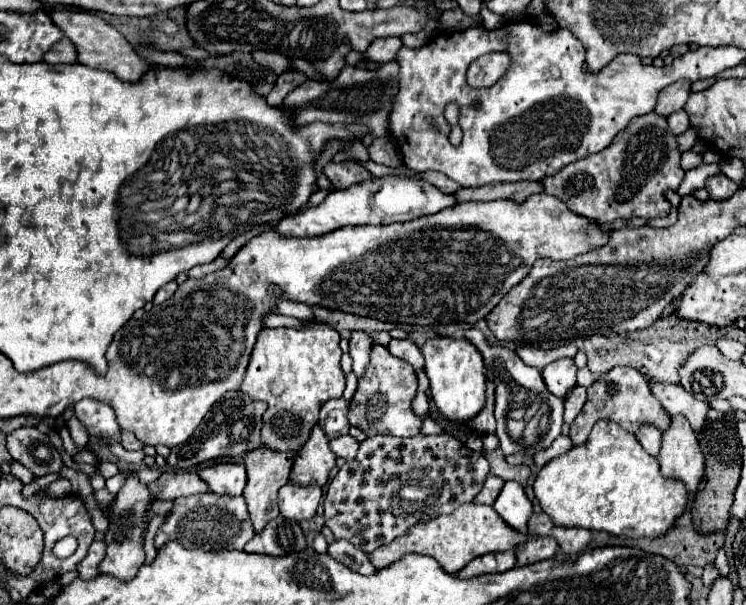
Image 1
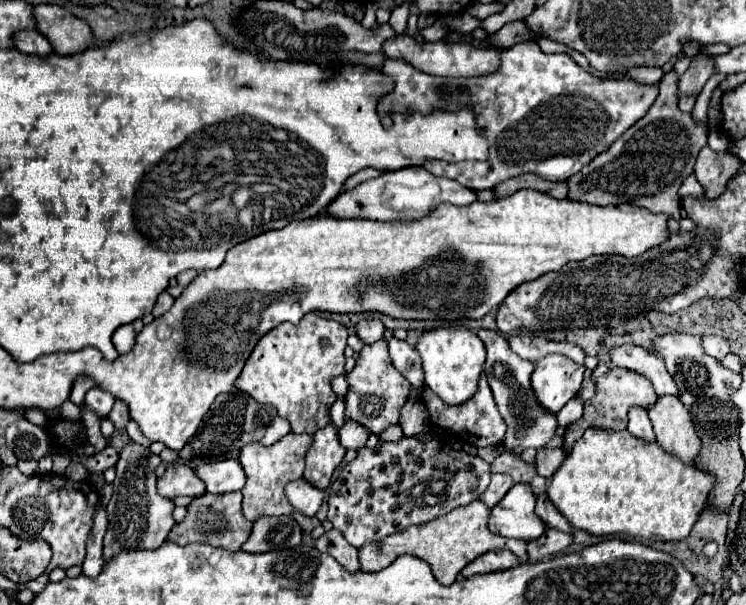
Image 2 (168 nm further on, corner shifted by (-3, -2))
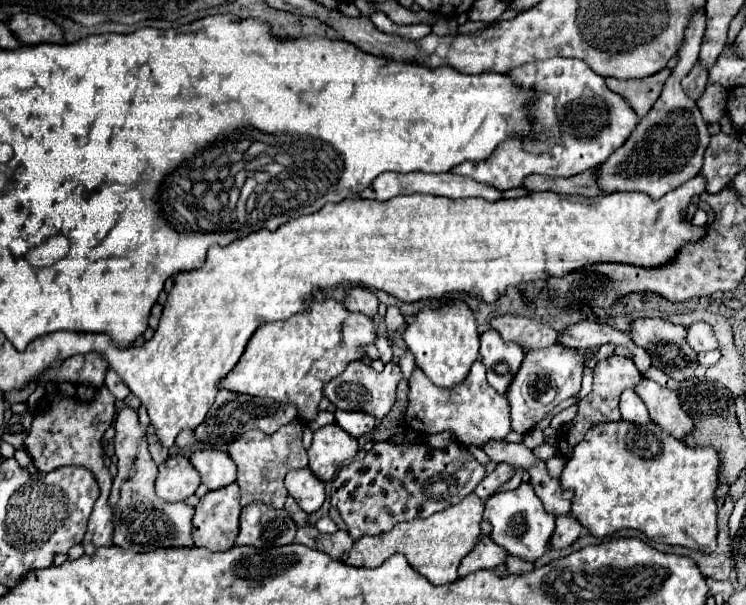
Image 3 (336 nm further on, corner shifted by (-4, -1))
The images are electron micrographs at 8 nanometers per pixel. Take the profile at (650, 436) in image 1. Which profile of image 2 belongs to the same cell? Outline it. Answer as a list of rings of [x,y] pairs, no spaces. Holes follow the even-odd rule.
[[[631,407],[629,411],[629,425],[627,425],[627,431],[639,439],[645,439],[645,441],[655,441],[655,433],[653,433],[653,427],[651,427],[651,421],[647,417],[647,409],[643,407]]]

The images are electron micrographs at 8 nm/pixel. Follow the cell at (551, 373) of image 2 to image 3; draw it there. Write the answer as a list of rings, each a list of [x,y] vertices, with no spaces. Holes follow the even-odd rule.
[[[550,346],[544,350],[526,352],[526,358],[524,358],[516,378],[512,380],[510,390],[508,390],[512,430],[518,434],[528,434],[560,402],[576,396],[580,392],[584,360],[586,358],[580,350],[566,348],[566,346]]]

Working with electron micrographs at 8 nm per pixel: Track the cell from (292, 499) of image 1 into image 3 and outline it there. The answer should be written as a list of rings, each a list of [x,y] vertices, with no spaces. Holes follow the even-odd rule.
[[[308,468],[302,470],[290,470],[286,474],[286,488],[288,494],[298,502],[298,506],[312,514],[324,504],[324,482],[320,482]]]

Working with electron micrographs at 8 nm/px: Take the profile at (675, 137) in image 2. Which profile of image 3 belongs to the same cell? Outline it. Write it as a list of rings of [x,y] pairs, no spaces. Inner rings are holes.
[[[696,12],[694,18],[690,20],[686,34],[684,34],[684,44],[678,52],[678,64],[672,70],[670,78],[666,80],[660,98],[654,102],[650,112],[638,122],[638,126],[632,130],[628,140],[610,154],[610,158],[594,168],[596,172],[596,182],[602,190],[602,194],[612,194],[612,192],[644,192],[652,200],[662,198],[666,192],[672,188],[684,184],[686,180],[694,178],[700,168],[702,168],[702,156],[710,144],[710,132],[708,124],[702,120],[702,114],[692,102],[682,86],[680,80],[692,70],[692,66],[698,60],[700,44],[704,38],[704,14]]]

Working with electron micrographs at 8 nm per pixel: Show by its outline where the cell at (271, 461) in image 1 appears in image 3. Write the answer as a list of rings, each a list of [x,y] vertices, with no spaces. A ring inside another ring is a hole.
[[[294,420],[288,426],[282,426],[276,434],[270,434],[270,436],[266,436],[260,430],[248,430],[236,442],[232,442],[232,446],[228,448],[228,454],[238,466],[236,482],[242,492],[242,506],[248,506],[252,502],[262,502],[276,510],[284,508],[284,502],[288,498],[288,492],[284,486],[286,472],[308,466],[306,448],[302,446],[302,426],[298,420]]]

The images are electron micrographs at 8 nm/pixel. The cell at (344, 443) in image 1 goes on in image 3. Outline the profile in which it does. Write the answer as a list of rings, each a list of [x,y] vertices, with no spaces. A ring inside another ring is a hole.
[[[336,410],[334,412],[336,416],[336,424],[342,426],[352,438],[360,438],[368,432],[374,430],[376,426],[376,420],[370,416],[370,414],[360,414],[360,412],[342,412],[342,410]]]

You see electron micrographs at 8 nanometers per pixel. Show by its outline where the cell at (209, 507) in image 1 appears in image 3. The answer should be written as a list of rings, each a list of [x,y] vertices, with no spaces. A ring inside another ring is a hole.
[[[228,484],[220,490],[212,490],[200,498],[196,506],[196,514],[192,518],[192,540],[196,546],[202,546],[210,552],[228,550],[234,546],[236,536],[240,534],[240,488],[236,484]]]

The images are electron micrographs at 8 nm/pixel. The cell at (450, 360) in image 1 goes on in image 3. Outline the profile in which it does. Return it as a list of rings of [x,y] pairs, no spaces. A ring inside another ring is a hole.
[[[464,302],[448,304],[438,310],[424,308],[404,330],[404,340],[408,350],[414,354],[420,370],[438,388],[454,388],[460,382],[464,382],[480,354],[478,324],[472,310]]]

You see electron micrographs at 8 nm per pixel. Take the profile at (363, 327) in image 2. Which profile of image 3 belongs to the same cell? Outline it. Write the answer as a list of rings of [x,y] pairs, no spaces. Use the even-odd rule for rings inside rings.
[[[350,288],[350,296],[344,304],[350,312],[360,312],[368,318],[374,318],[378,312],[378,298],[368,288]]]

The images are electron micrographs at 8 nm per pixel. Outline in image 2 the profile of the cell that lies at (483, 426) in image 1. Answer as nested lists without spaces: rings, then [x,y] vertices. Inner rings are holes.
[[[483,373],[479,377],[479,389],[477,393],[467,401],[467,403],[461,403],[459,407],[451,407],[447,403],[443,403],[429,387],[423,389],[423,395],[421,395],[421,401],[429,413],[429,419],[433,425],[439,425],[451,433],[457,433],[461,435],[465,441],[469,441],[471,445],[475,447],[491,447],[491,445],[501,445],[503,439],[505,439],[505,423],[503,423],[503,417],[499,415],[497,411],[497,405],[495,405],[495,399],[493,399],[493,393],[489,389],[489,383],[487,383],[487,375]]]

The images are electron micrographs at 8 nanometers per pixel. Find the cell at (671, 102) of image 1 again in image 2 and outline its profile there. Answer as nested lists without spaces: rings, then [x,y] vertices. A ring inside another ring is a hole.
[[[699,51],[693,59],[695,59],[695,63],[691,63],[691,67],[679,77],[679,95],[683,95],[683,93],[699,95],[703,85],[707,83],[707,79],[715,73],[715,67],[711,67],[713,55]]]

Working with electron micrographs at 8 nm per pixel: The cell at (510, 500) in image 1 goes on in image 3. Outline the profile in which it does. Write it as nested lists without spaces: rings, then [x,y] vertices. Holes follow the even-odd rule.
[[[522,482],[516,490],[500,492],[500,494],[494,494],[492,498],[488,498],[484,520],[492,526],[490,538],[496,544],[504,546],[510,556],[520,556],[530,562],[534,562],[548,550],[548,540],[554,530],[554,516],[544,510],[544,506],[538,500],[538,496],[534,494],[534,488],[530,482]]]

